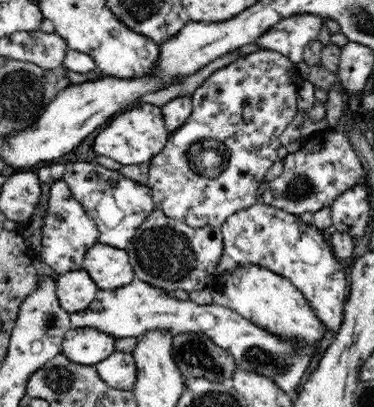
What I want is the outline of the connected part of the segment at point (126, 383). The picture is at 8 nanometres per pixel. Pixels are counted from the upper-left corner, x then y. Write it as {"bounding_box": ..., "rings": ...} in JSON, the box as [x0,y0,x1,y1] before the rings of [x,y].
{"bounding_box":[94,351,136,391],"rings":[[[114,351],[94,365],[100,379],[116,390],[132,391],[136,382],[136,364],[132,353]]]}

